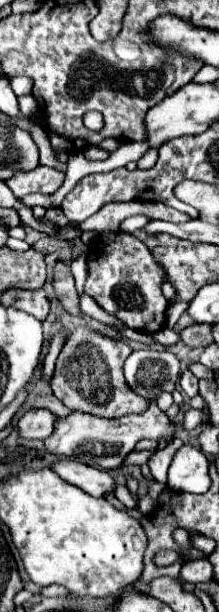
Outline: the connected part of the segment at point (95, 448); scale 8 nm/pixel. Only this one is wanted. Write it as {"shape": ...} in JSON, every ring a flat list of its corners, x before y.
{"shape":[[153,400,147,412,129,414,129,416,115,418,115,420,95,418,91,414,81,414,81,412,71,412,65,418,57,418,53,434,45,440,45,448,47,448,47,452,51,452,55,456,73,458,77,462,83,462,87,466,101,468,101,470,113,470,113,468,121,466,123,458,129,452,133,452,135,444,141,438,153,438,153,440,161,442,171,436,175,436,175,424,167,418,165,412,159,410,157,402]]}

